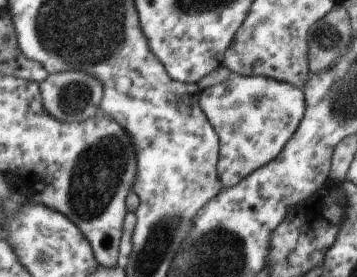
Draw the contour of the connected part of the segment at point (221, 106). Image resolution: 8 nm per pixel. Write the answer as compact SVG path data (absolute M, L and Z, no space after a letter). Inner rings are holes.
M234 73L225 82L203 89L199 104L219 137L217 172L224 188L236 185L278 157L305 114L302 88L269 77Z

